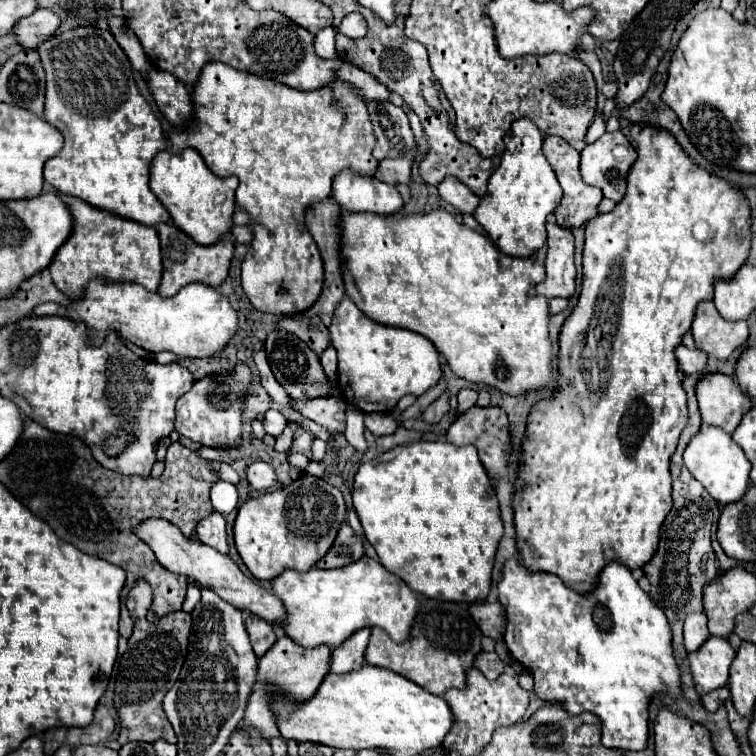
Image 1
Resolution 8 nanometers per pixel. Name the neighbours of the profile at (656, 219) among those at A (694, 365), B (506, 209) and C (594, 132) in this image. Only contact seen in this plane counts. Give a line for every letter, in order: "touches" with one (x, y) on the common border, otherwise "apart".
A: touches (676, 358)
B: apart
C: apart

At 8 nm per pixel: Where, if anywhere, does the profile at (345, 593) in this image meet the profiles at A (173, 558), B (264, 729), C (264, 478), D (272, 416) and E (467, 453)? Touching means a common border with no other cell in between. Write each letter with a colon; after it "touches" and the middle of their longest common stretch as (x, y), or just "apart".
A: touches (283, 605)
B: touches (302, 645)
C: apart
D: apart
E: touches (399, 577)

